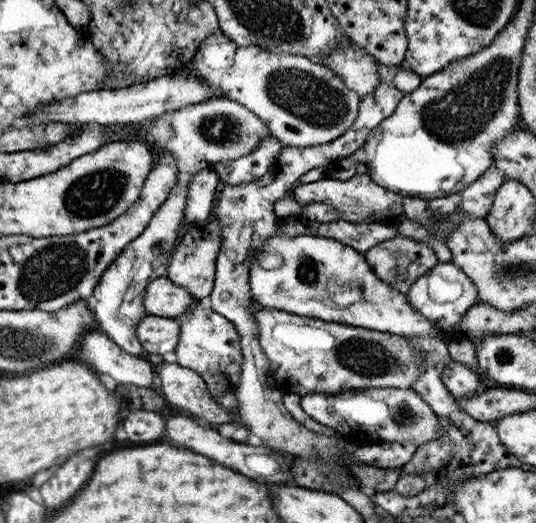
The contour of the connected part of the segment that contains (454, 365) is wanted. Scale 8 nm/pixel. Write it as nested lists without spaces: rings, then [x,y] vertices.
[[[454,359],[446,363],[441,379],[456,400],[469,398],[480,390],[481,373],[468,369],[464,363]]]

